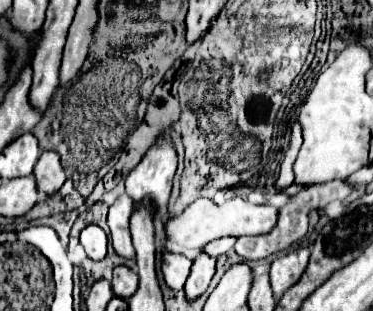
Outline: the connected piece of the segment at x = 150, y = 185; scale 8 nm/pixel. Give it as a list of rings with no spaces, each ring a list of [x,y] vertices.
[[[159,135],[159,139],[143,155],[141,163],[127,175],[127,195],[133,197],[135,203],[149,197],[151,203],[159,209],[169,201],[175,171],[177,151],[173,141],[165,135]]]

